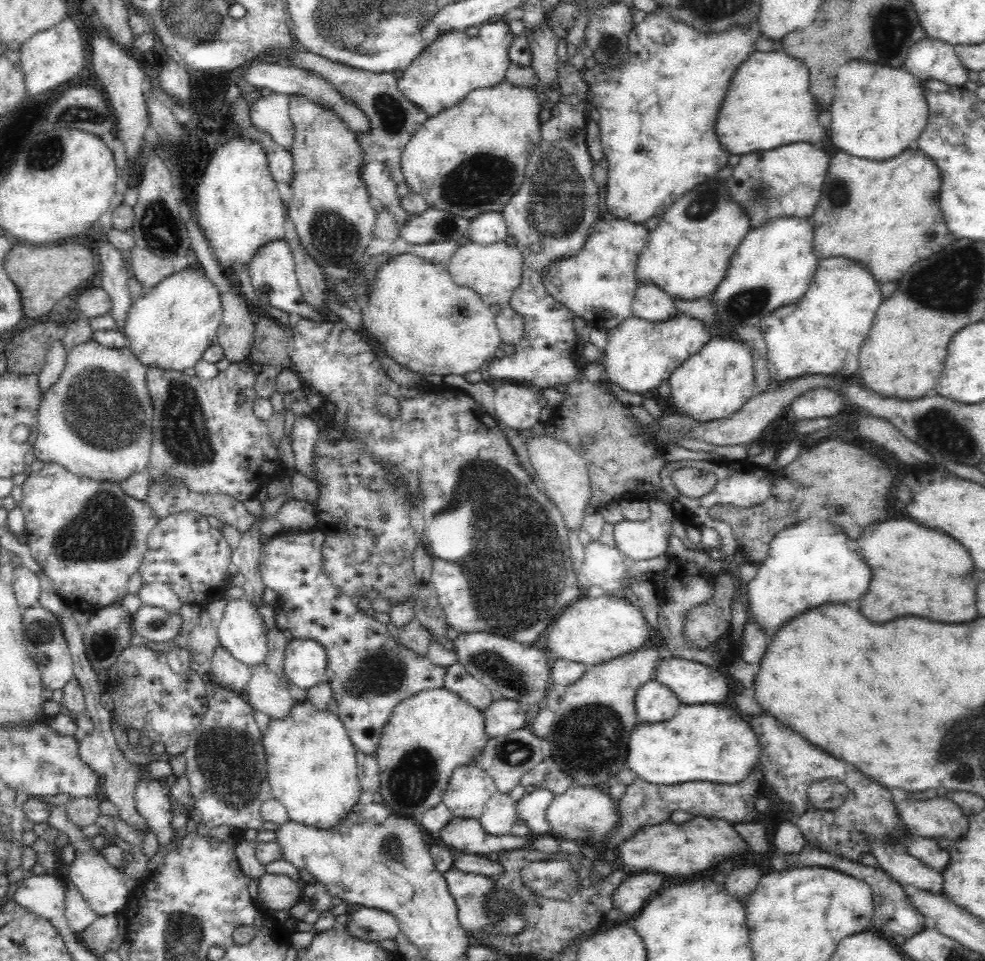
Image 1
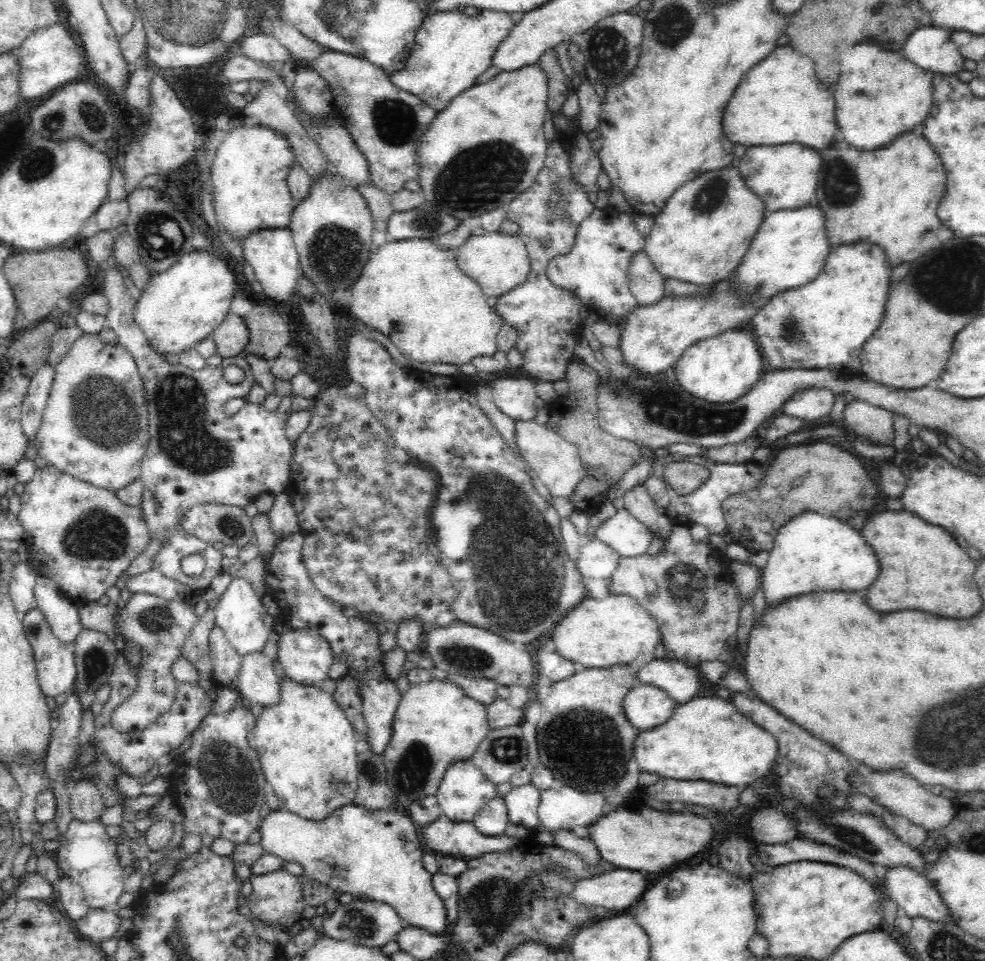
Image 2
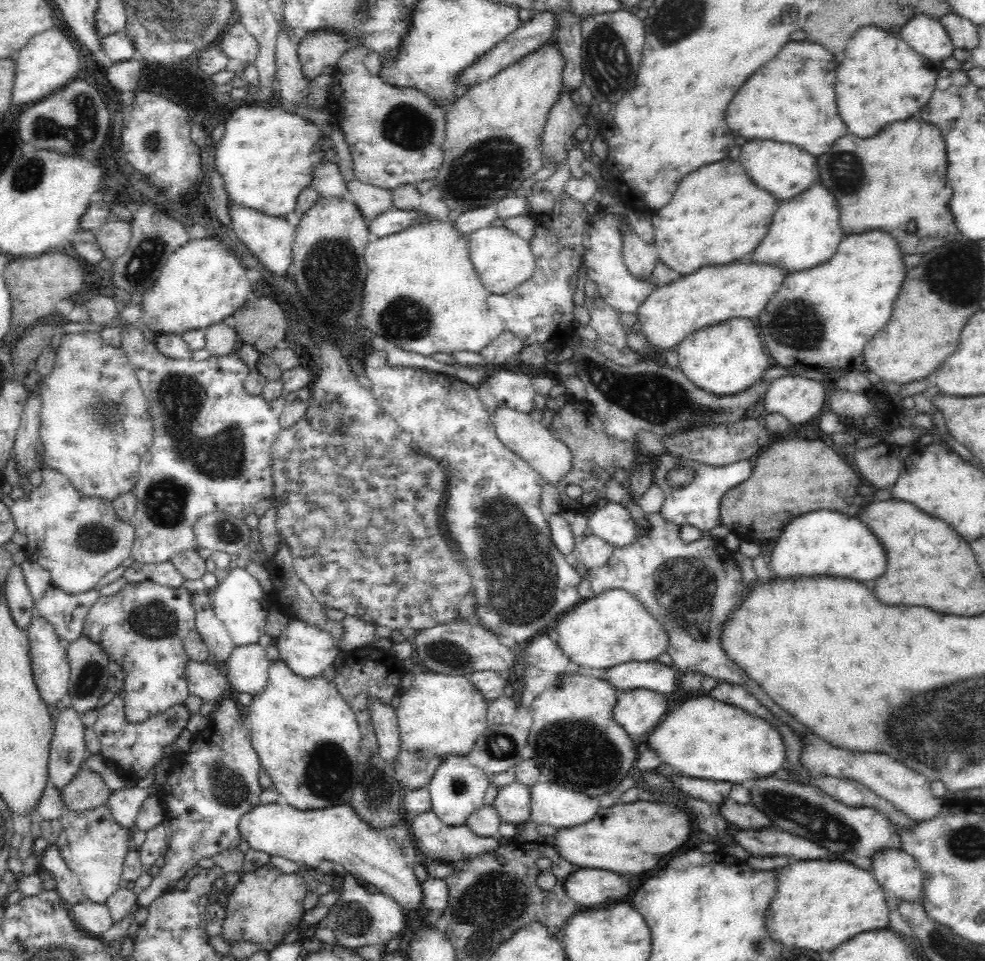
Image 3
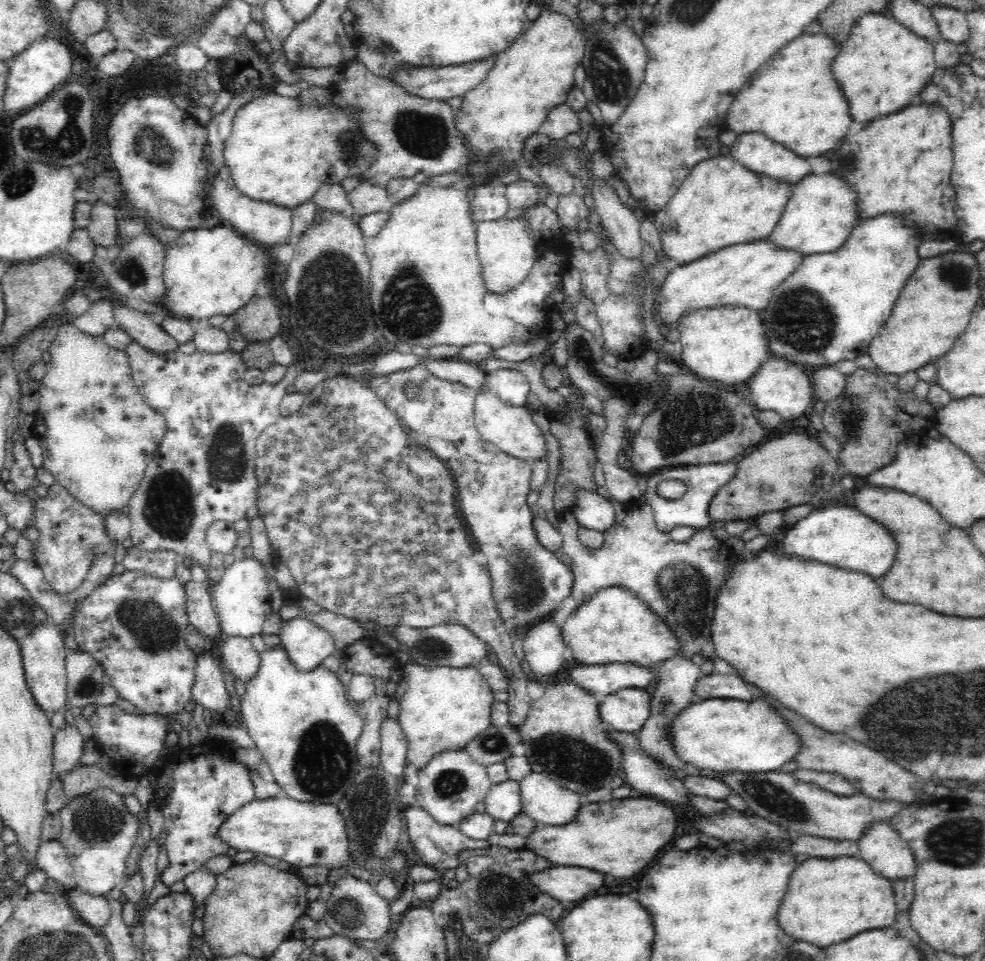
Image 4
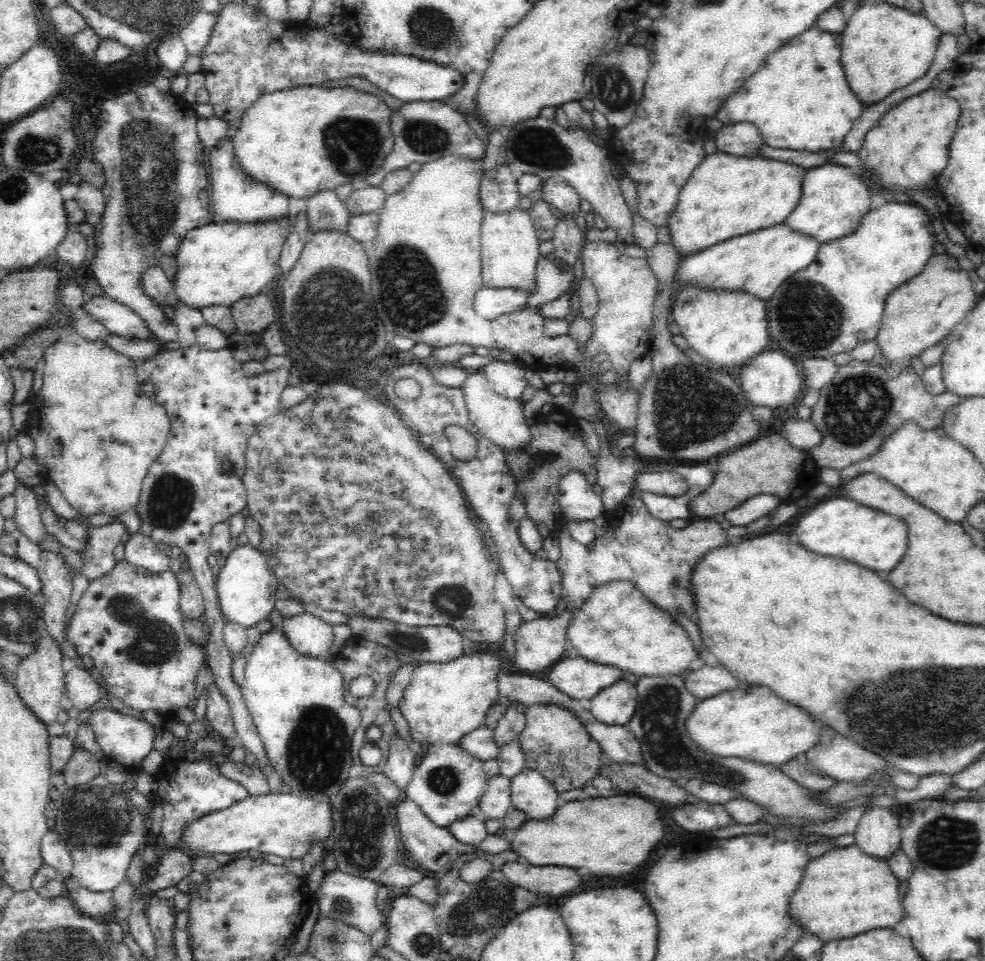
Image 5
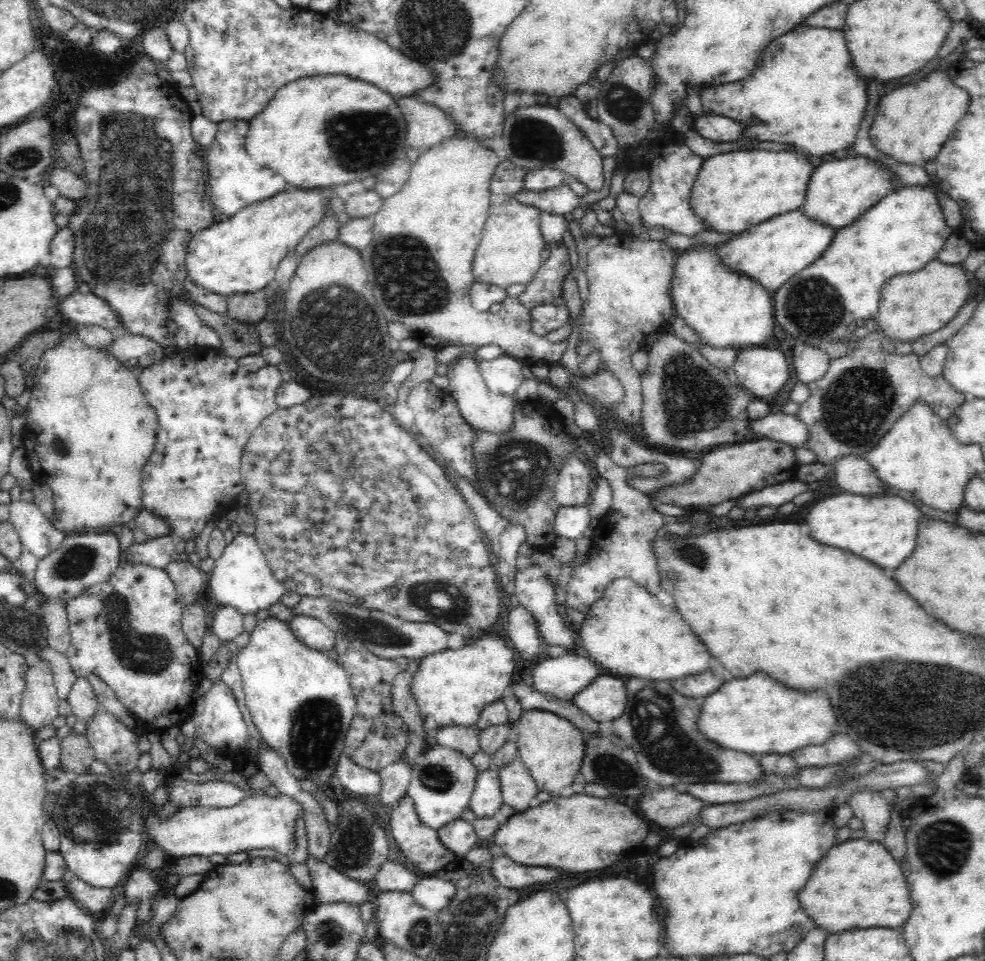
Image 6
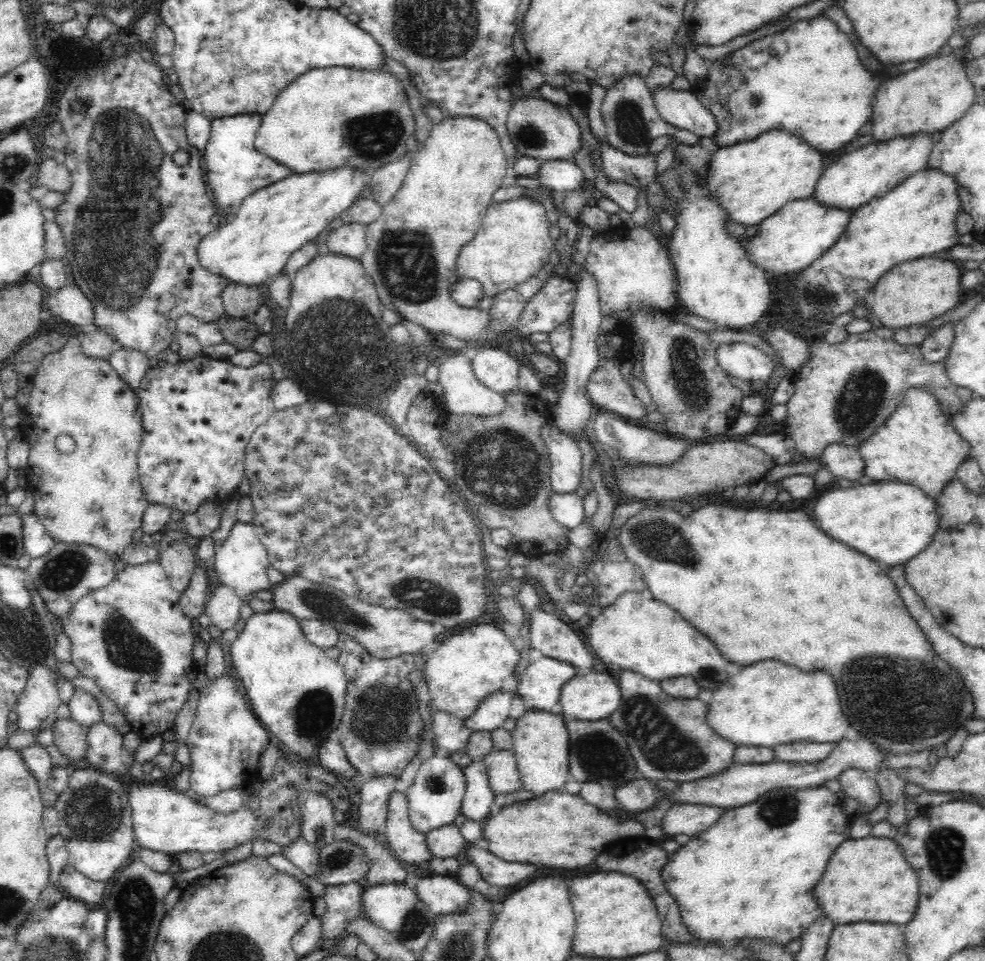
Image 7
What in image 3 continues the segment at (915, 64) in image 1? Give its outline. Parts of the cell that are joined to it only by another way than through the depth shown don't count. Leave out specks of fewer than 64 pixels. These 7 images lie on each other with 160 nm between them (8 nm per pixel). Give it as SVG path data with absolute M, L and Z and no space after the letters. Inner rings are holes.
M914 14L900 30L901 38L932 66L940 66L943 59L953 56L954 45L939 19L927 14Z

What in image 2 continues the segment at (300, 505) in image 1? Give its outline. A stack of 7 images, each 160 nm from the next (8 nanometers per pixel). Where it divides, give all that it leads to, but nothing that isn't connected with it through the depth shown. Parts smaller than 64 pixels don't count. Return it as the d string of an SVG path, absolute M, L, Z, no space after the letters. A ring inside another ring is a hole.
M287 492L274 496L272 507L267 515L277 542L282 542L282 539L288 538L292 534L300 533L298 517L296 517L296 511L294 511L294 507L290 503Z

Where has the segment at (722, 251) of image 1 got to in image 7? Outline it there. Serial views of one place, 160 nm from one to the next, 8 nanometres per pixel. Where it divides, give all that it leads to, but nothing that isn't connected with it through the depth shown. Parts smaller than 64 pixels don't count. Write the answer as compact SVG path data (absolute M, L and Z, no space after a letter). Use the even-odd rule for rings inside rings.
M768 130L752 140L720 147L712 153L706 189L721 204L730 221L740 222L746 226L760 224L789 201L809 198L815 194L815 187L823 172L822 158L824 158L822 153L810 146L803 138L788 134L786 130Z

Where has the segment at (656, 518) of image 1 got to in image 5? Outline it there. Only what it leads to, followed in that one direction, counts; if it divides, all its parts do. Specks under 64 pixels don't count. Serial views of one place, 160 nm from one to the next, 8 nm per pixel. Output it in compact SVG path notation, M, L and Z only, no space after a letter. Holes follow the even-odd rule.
M570 470L558 486L558 504L567 520L594 520L604 515L598 488L588 482L585 474Z

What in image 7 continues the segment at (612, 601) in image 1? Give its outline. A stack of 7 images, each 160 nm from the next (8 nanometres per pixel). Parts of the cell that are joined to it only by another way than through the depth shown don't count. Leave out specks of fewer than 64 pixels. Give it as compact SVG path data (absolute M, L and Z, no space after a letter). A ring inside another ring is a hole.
M625 592L616 602L610 604L590 624L588 642L594 652L606 664L616 664L622 671L628 670L654 681L668 678L691 677L694 678L700 690L716 690L720 684L730 680L727 667L731 663L722 658L720 650L714 642L702 634L692 624L688 624L676 610L658 600L644 600L641 594Z

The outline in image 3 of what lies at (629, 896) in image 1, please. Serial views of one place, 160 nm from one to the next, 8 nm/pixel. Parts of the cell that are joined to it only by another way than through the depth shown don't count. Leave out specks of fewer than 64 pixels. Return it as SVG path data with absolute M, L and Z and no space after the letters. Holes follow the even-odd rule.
M576 870L564 878L566 895L583 908L622 900L630 886L610 870Z

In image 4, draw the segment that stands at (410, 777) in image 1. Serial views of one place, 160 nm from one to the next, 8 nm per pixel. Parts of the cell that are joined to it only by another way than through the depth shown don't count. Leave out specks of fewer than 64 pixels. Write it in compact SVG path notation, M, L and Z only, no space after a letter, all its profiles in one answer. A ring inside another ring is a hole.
M410 661L403 666L403 679L408 688L399 698L400 711L397 721L401 724L408 741L407 764L424 768L434 754L444 750L462 750L475 736L491 725L491 706L494 702L493 690L478 670L471 665L465 668L450 666L424 666Z

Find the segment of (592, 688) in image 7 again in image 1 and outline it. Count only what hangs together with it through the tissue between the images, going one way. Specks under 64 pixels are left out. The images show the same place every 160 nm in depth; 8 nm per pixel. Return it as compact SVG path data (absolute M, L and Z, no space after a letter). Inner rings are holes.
M651 679L634 694L638 723L652 724L672 718L681 705L678 697L660 682Z

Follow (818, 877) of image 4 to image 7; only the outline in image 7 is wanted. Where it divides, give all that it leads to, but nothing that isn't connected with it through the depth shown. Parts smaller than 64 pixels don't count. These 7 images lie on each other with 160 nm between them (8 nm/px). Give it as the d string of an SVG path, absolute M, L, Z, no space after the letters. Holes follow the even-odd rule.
M870 834L864 838L850 838L836 848L813 893L834 924L866 920L904 927L918 906L918 874L906 862L896 840Z

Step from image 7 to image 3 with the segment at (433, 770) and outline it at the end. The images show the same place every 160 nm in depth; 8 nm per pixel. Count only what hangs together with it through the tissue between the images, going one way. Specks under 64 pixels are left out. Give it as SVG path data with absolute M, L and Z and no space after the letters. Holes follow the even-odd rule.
M450 754L441 760L428 782L430 808L448 826L460 826L465 824L470 814L483 807L484 792L488 786L488 774L474 766L467 755Z

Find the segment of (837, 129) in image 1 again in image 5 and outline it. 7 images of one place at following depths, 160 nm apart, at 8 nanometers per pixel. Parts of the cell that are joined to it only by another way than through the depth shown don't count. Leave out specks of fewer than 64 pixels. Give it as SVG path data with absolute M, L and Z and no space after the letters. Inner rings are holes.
M889 2L860 3L859 8L847 20L845 29L842 31L840 62L844 66L850 88L856 92L856 96L862 100L864 106L872 106L874 102L882 100L894 90L902 89L918 81L918 78L922 77L932 64L943 34L944 32L924 12L912 12Z

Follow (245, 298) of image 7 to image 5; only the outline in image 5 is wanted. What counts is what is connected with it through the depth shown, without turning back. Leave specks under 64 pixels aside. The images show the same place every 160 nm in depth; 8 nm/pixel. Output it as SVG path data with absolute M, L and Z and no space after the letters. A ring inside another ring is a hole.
M260 292L256 296L245 296L231 304L231 315L235 328L241 333L260 334L268 324L280 320L278 308L270 302L269 294Z

